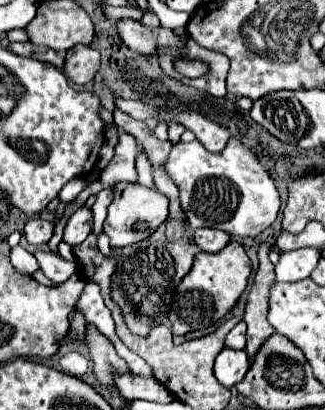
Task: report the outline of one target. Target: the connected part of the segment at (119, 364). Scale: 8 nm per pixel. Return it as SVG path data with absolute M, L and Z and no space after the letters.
M86 324L84 338L86 338L90 360L94 364L92 372L102 386L112 388L116 374L132 374L128 364L116 354L112 342L94 324Z

